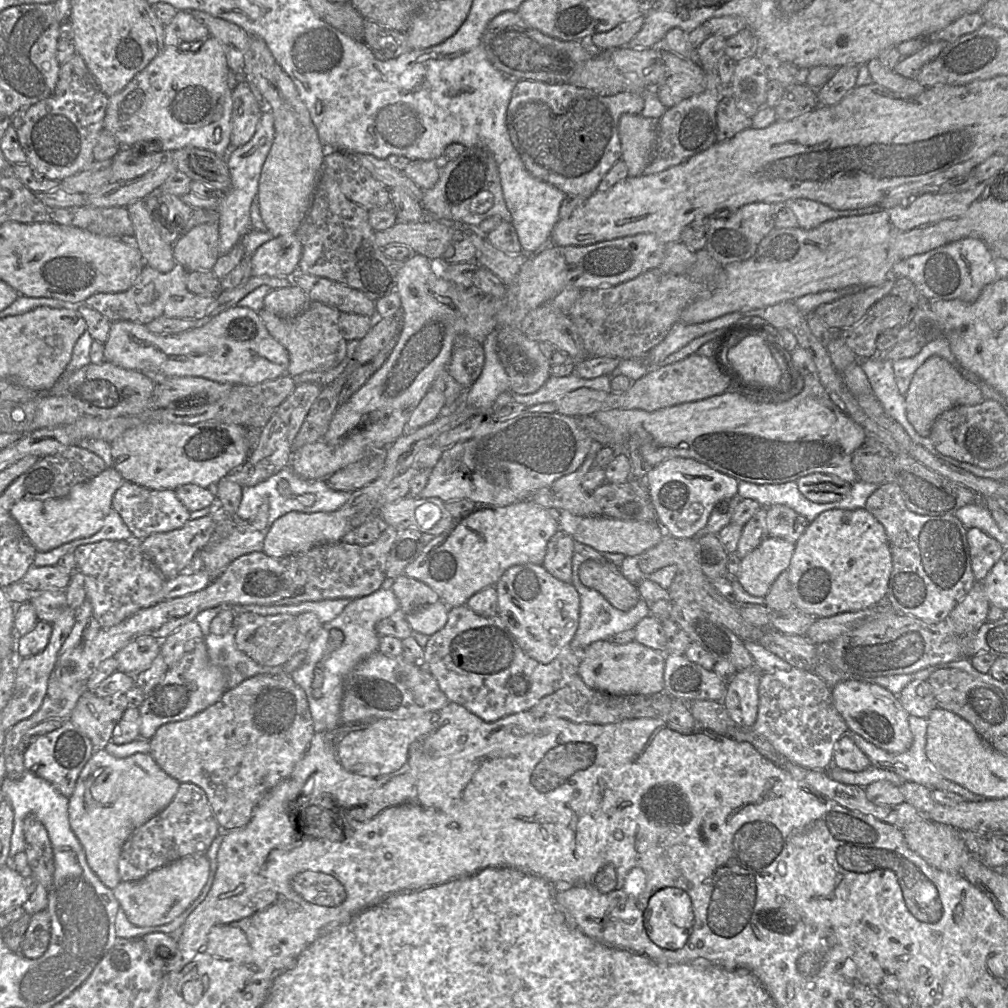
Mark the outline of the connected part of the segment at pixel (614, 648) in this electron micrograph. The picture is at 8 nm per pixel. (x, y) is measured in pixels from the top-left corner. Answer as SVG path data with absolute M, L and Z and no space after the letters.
M599 640L584 649L578 674L590 688L610 695L653 695L664 692L665 655L636 640L622 645Z

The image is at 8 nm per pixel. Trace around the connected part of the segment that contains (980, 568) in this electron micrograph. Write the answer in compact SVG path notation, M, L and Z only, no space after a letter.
M978 528L967 530L971 566L975 580L983 581L1001 558L1005 548L993 537Z

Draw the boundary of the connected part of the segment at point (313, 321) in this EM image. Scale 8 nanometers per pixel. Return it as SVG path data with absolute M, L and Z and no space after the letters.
M310 302L308 307L294 317L279 317L265 309L258 312L270 335L288 352L286 374L294 377L304 372L323 371L338 366L346 356L347 341L340 333L340 311L322 302Z

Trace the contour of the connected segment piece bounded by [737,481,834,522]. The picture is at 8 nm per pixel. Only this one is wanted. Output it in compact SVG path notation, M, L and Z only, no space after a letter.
M739 481L737 496L740 499L754 499L762 507L786 505L805 516L809 522L814 521L822 512L834 509L830 508L830 503L816 503L807 499L795 481L783 484L754 484Z

